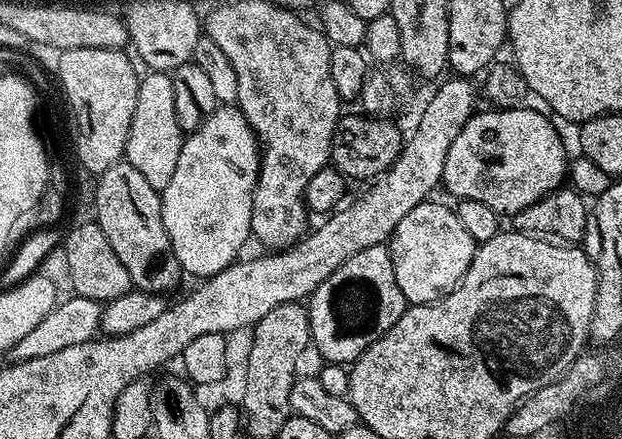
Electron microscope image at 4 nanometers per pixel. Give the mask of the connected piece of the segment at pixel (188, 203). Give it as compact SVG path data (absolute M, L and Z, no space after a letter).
M235 104L216 105L215 111L184 137L177 168L161 192L165 232L184 275L192 274L195 280L212 278L244 253L243 245L252 237L251 209L260 157L259 139Z

